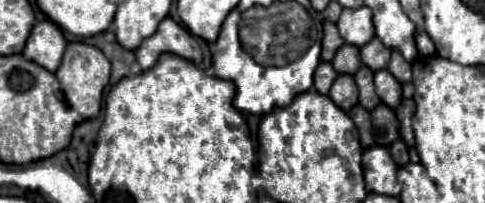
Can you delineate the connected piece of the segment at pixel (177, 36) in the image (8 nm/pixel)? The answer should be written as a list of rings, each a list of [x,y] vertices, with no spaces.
[[[165,17],[157,31],[147,37],[139,49],[135,49],[135,57],[143,69],[151,69],[163,53],[173,53],[195,65],[201,63],[201,47],[197,39],[187,27],[175,23],[171,17]]]

